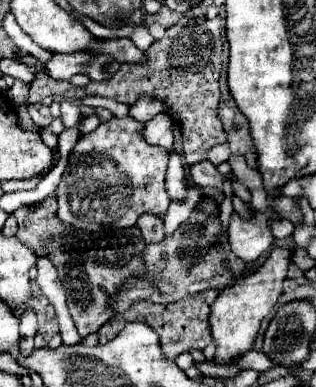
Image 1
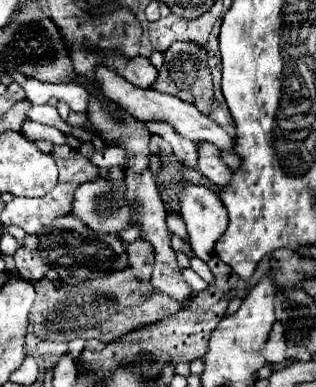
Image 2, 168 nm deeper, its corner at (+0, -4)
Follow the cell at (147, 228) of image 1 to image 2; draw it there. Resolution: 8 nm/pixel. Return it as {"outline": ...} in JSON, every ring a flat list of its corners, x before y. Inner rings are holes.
{"outline":[[136,239,126,247,126,251,128,251,128,267,134,271,134,277,138,281,150,281,154,261,152,247,144,239]]}

